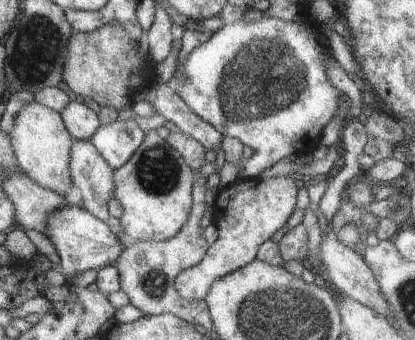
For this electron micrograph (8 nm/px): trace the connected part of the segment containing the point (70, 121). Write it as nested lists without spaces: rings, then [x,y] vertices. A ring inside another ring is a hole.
[[[70,102],[60,115],[75,141],[90,142],[100,125],[97,109],[88,102]]]

